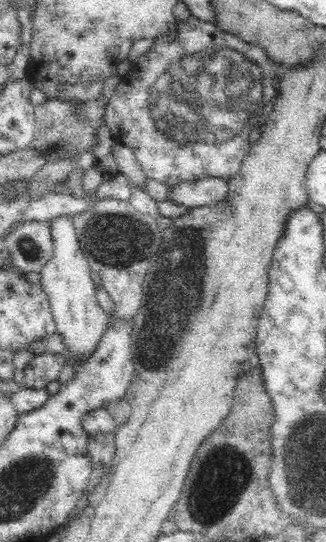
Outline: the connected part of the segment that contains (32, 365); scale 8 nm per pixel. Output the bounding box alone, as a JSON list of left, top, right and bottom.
[23,353,66,388]

